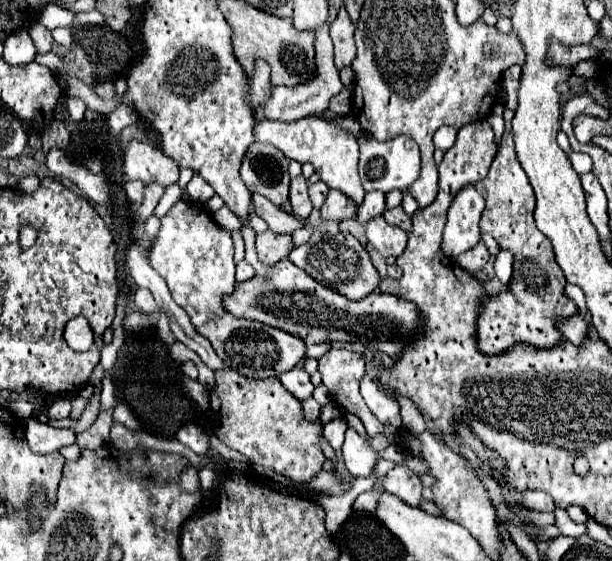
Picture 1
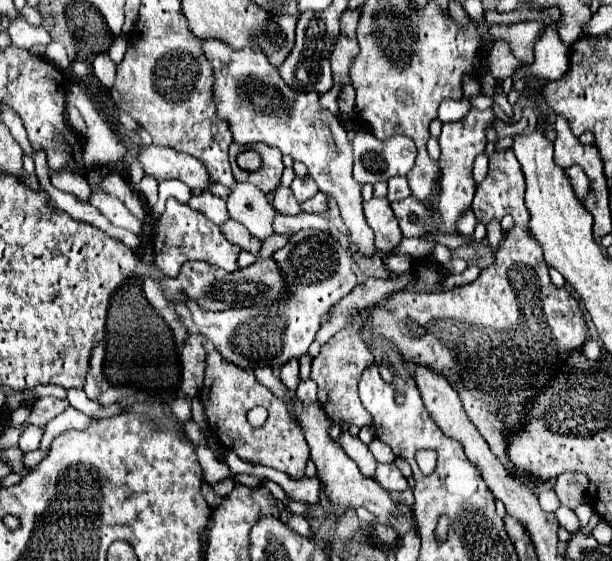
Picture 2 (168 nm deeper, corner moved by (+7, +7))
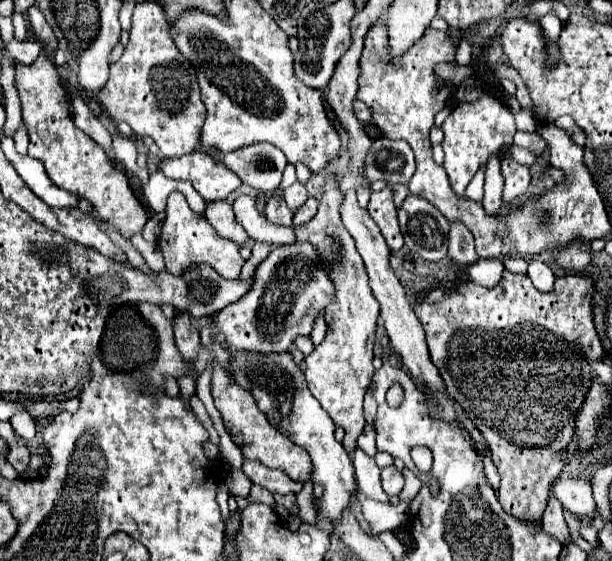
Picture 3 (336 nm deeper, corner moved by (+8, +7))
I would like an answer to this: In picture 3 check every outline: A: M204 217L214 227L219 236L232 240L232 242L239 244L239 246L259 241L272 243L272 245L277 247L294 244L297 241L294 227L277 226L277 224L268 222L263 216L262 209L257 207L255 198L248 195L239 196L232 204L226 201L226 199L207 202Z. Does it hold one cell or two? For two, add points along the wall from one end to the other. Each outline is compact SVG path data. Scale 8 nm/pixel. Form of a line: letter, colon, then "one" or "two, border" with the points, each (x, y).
A: two, border (232, 204), (235, 219), (252, 241)

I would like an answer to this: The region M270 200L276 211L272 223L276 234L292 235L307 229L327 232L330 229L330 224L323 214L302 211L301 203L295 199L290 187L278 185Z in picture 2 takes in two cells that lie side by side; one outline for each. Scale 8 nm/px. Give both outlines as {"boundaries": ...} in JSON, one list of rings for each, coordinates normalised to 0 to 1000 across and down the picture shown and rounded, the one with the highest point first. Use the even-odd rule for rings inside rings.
{"boundaries":[[[[454,330],[448,344],[441,349],[443,362],[451,378],[467,383],[485,383],[493,376],[492,362],[479,346],[475,335],[462,330]]],[[[492,376],[490,381],[475,385],[449,378],[444,405],[451,417],[477,419],[502,408],[534,414],[539,408],[539,399],[528,381]]]]}

